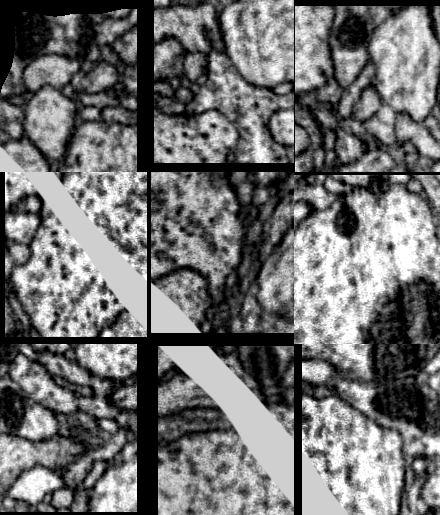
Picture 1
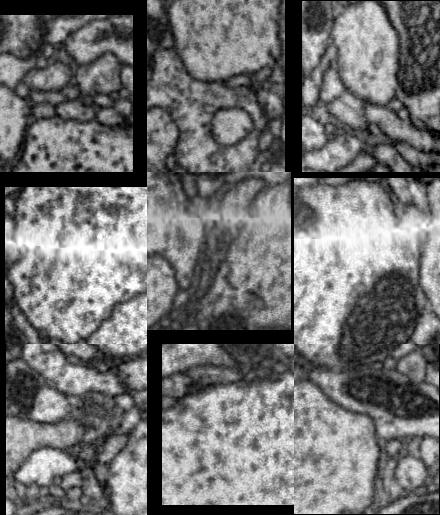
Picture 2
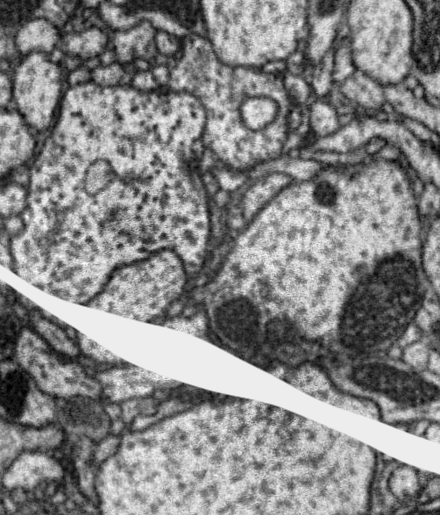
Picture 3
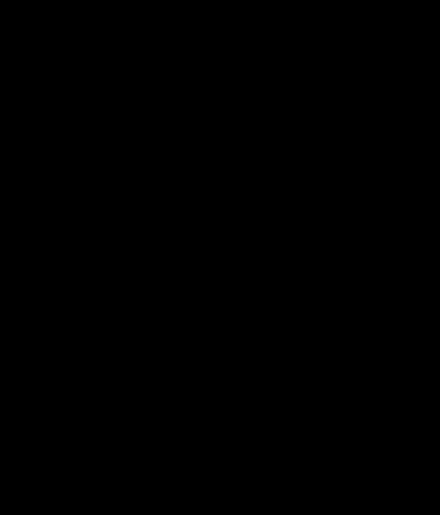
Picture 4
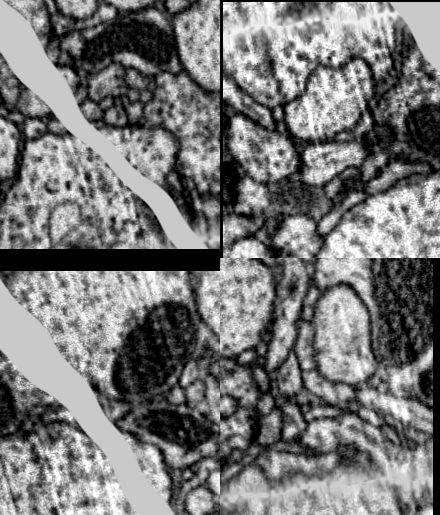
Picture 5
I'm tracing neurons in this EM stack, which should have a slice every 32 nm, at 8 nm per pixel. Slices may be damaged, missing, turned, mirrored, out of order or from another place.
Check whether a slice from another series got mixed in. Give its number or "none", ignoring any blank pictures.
none

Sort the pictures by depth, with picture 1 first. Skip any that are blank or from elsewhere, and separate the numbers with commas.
1, 2, 3, 5

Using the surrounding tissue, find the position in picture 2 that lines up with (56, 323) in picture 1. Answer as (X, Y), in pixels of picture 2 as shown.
(51, 320)

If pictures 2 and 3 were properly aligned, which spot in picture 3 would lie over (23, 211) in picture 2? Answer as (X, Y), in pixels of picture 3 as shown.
(38, 180)

